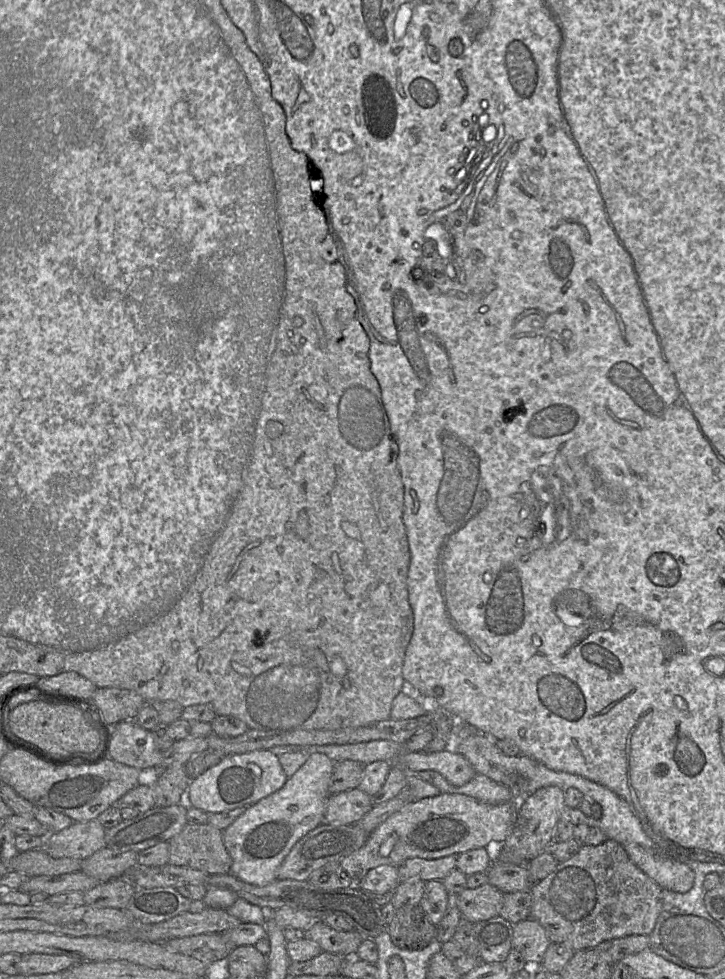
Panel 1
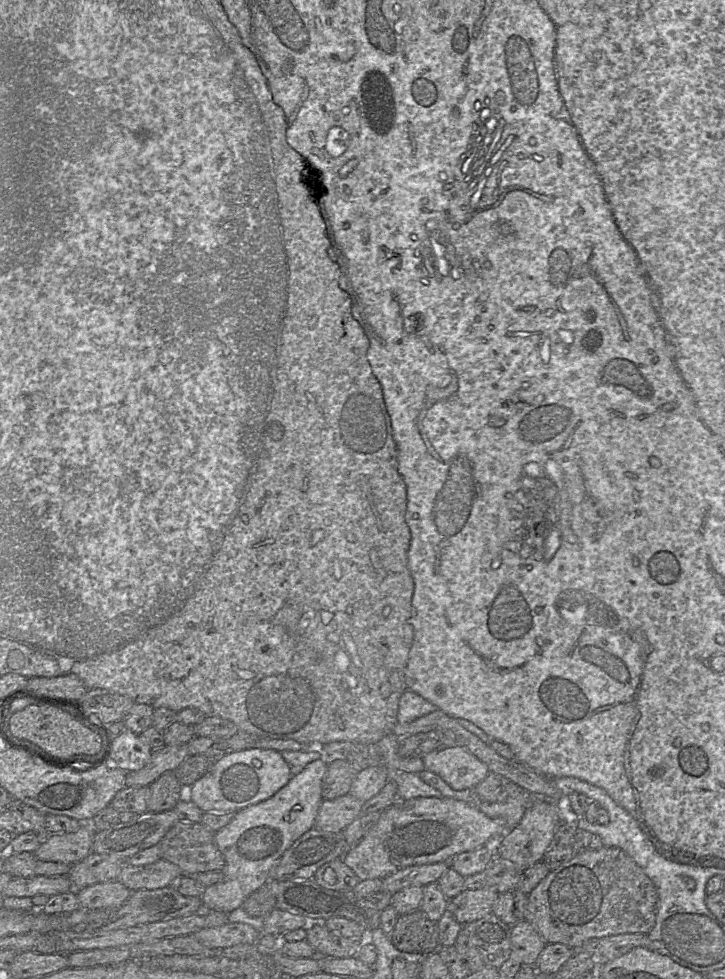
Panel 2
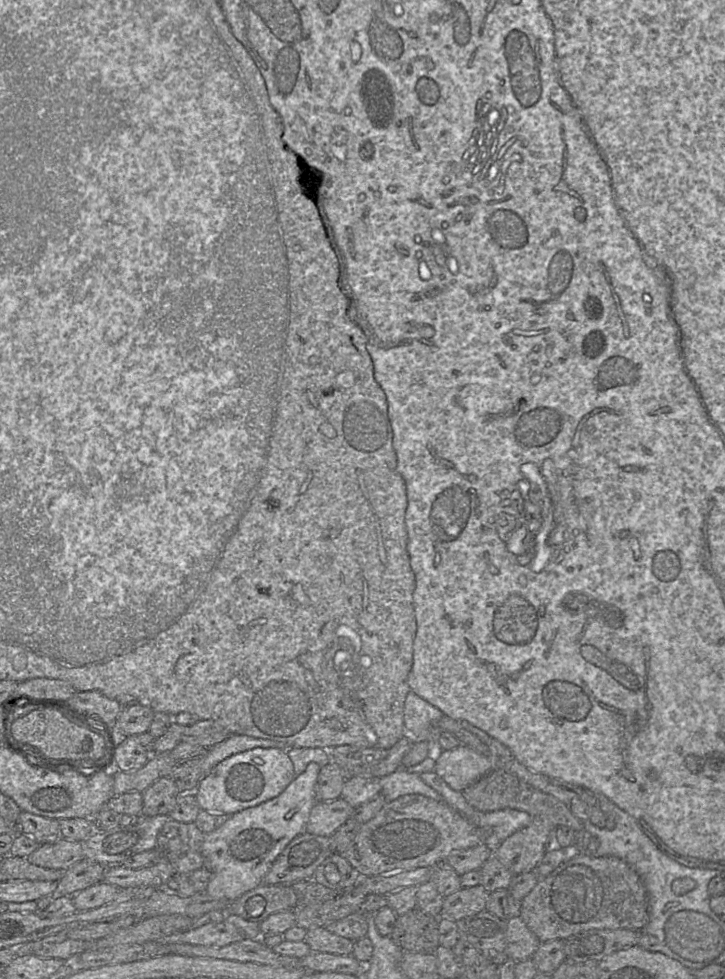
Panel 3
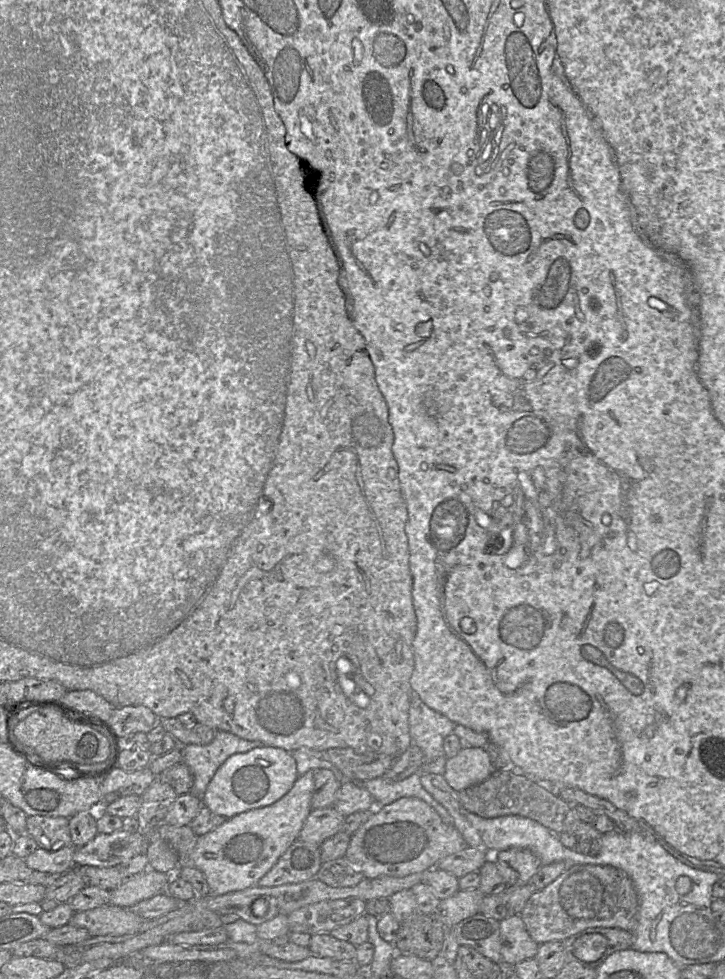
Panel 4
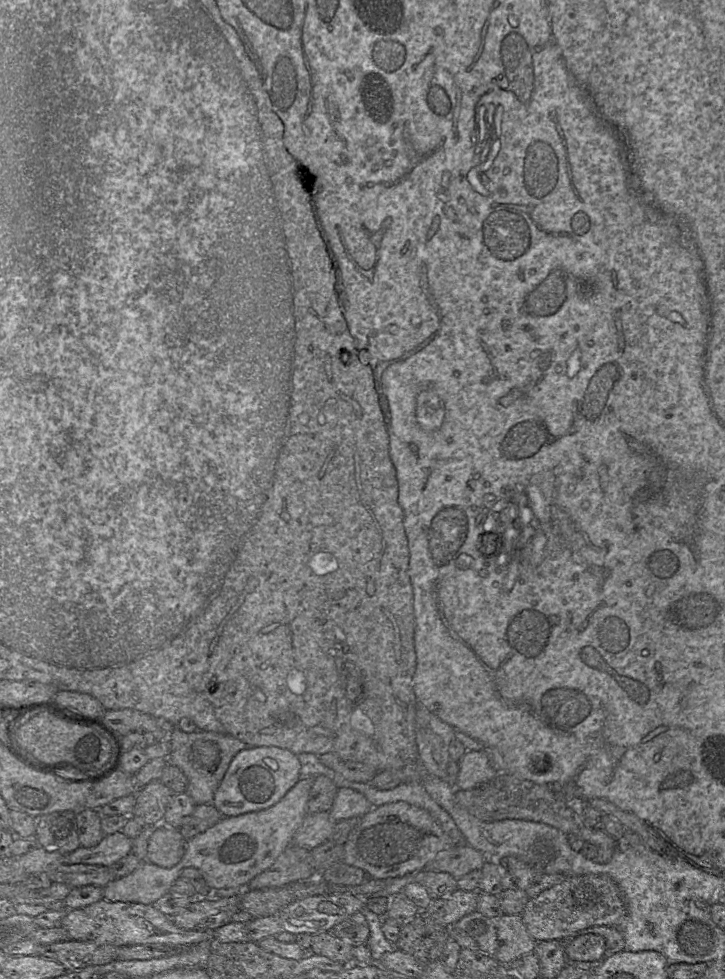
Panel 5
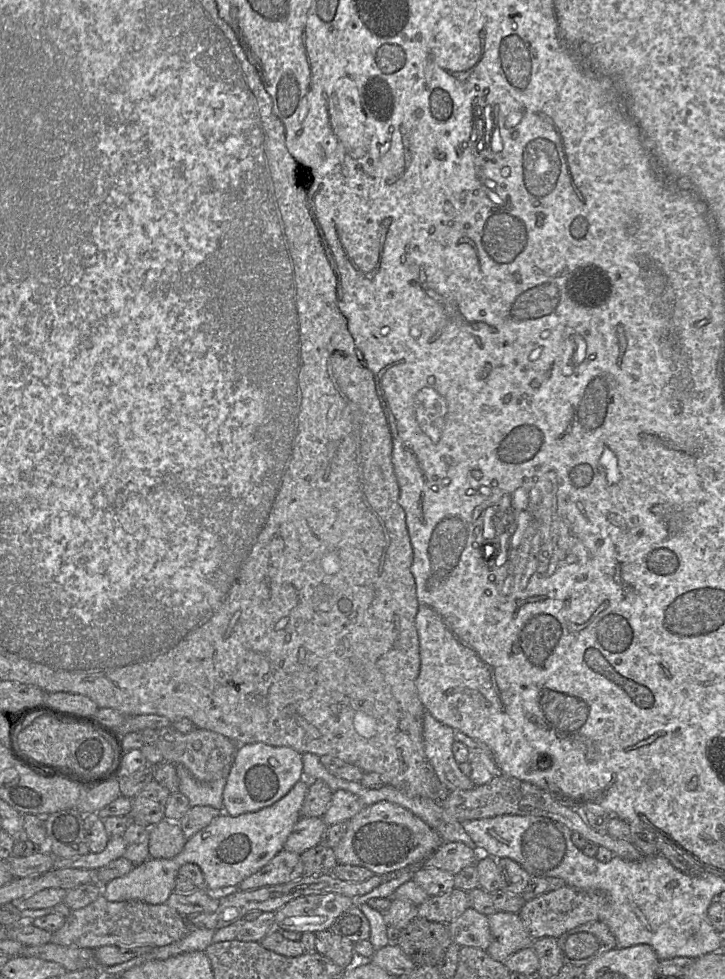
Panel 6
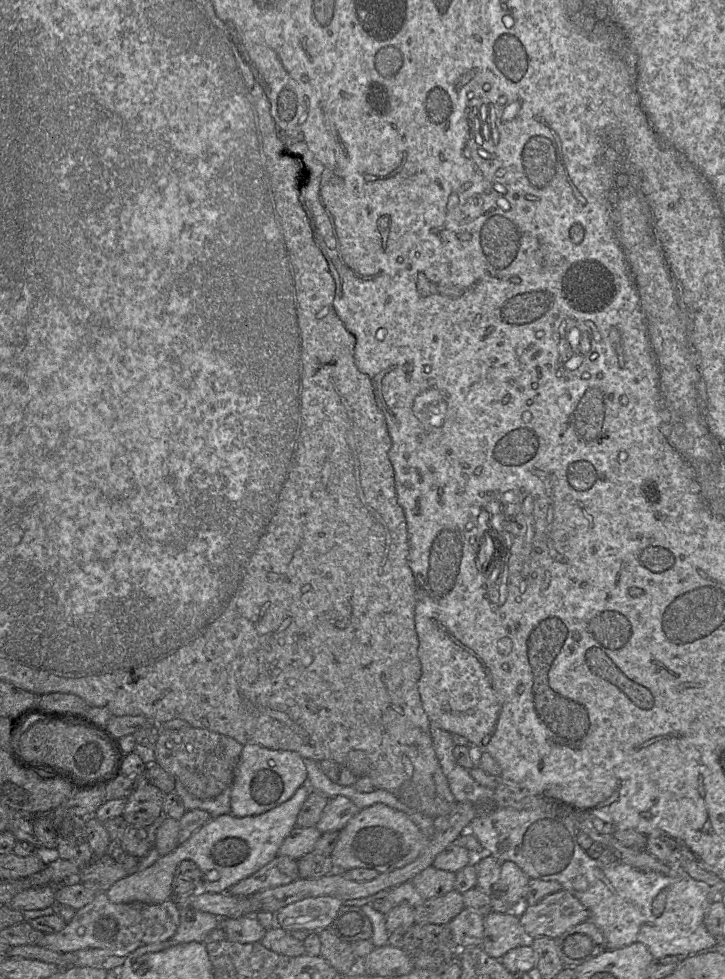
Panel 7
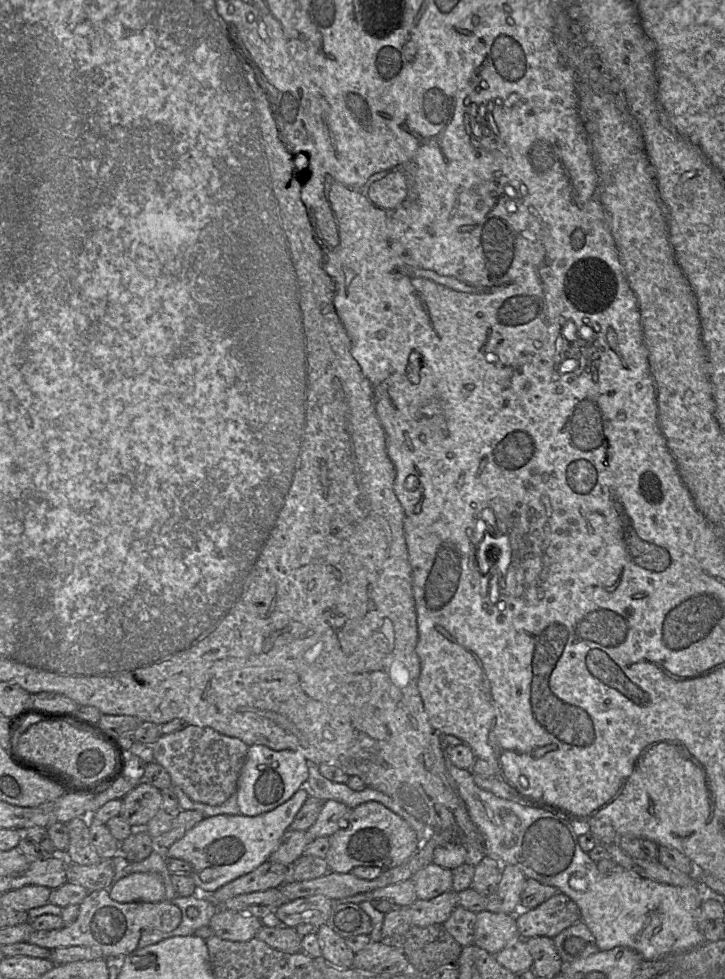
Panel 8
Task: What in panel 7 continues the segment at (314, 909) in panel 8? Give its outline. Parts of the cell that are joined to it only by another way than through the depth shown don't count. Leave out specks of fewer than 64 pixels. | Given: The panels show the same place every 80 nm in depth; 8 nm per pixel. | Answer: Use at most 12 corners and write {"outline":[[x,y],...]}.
{"outline":[[331,896],[283,907],[276,919],[287,931],[319,932],[342,905]]}

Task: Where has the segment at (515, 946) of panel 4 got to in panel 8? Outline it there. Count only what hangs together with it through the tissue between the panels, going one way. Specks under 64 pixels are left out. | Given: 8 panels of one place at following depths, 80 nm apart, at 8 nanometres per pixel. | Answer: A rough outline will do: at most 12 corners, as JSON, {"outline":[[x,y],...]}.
{"outline":[[476,914],[473,944],[495,955],[518,938],[515,915]]}

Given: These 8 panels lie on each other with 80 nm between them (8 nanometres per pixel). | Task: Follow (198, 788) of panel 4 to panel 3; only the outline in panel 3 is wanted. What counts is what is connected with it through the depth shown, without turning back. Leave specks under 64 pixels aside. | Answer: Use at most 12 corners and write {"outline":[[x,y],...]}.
{"outline":[[230,735],[203,755],[204,777],[226,758],[254,748],[285,744]]}

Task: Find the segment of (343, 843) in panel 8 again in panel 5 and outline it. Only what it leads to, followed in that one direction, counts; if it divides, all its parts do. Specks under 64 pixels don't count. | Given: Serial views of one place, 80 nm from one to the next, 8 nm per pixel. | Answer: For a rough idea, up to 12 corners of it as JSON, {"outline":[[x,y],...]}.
{"outline":[[404,801],[359,817],[343,861],[370,878],[416,874],[455,844]]}

